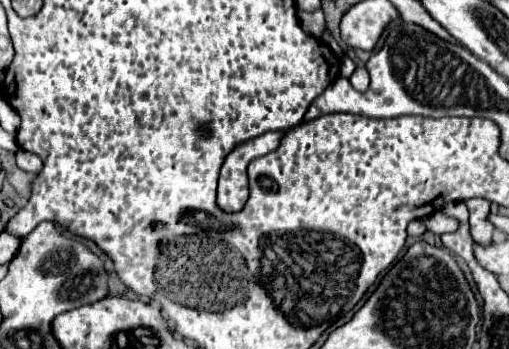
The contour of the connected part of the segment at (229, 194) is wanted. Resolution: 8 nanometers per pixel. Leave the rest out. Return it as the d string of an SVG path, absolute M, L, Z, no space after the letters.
M282 132L262 134L234 148L234 152L224 160L220 182L218 182L218 206L224 212L234 212L234 210L238 212L244 208L246 196L248 196L248 180L246 180L248 162L276 150L280 144L280 138L282 138Z

